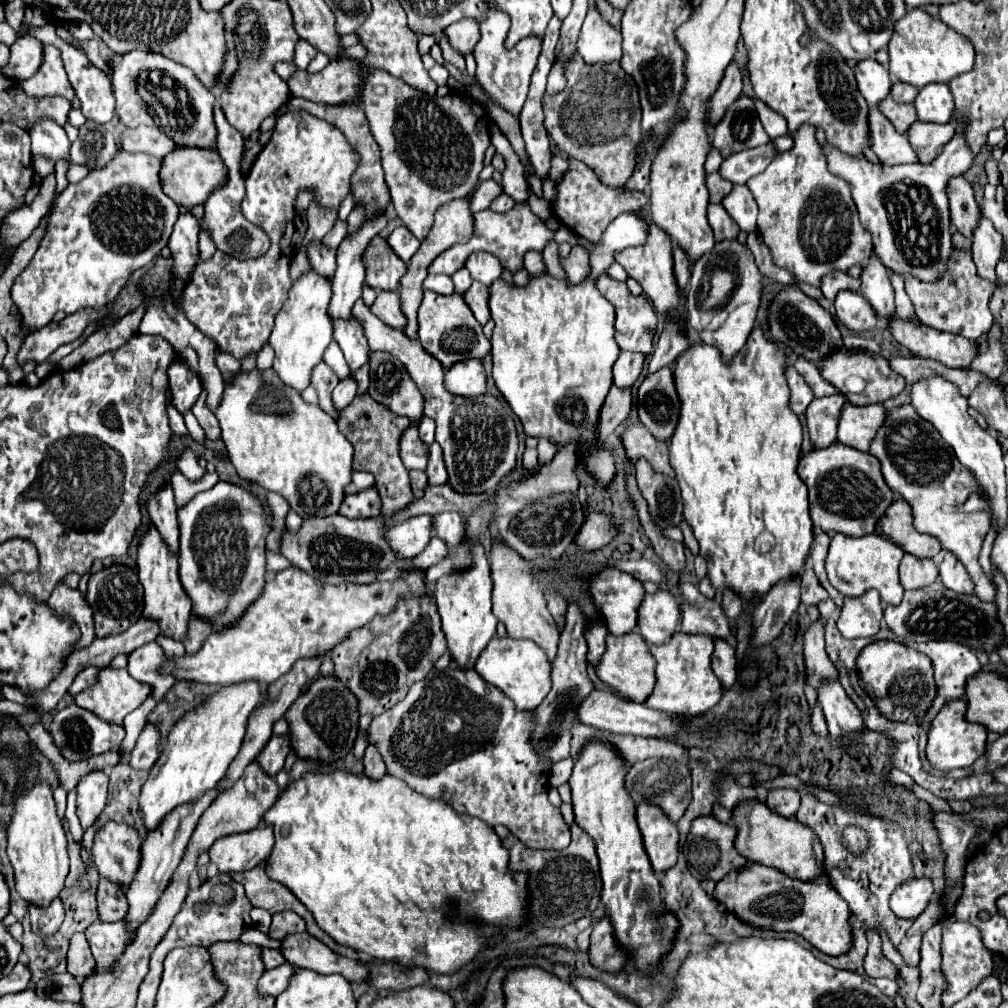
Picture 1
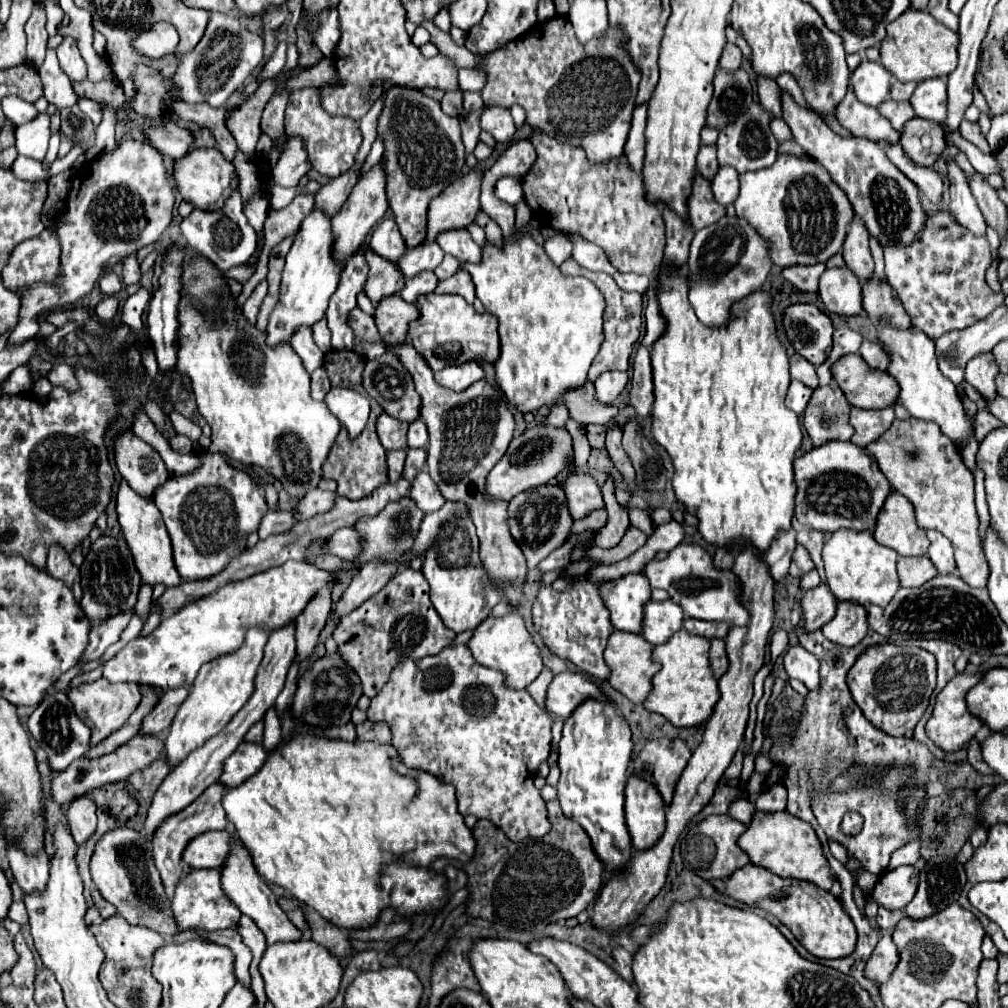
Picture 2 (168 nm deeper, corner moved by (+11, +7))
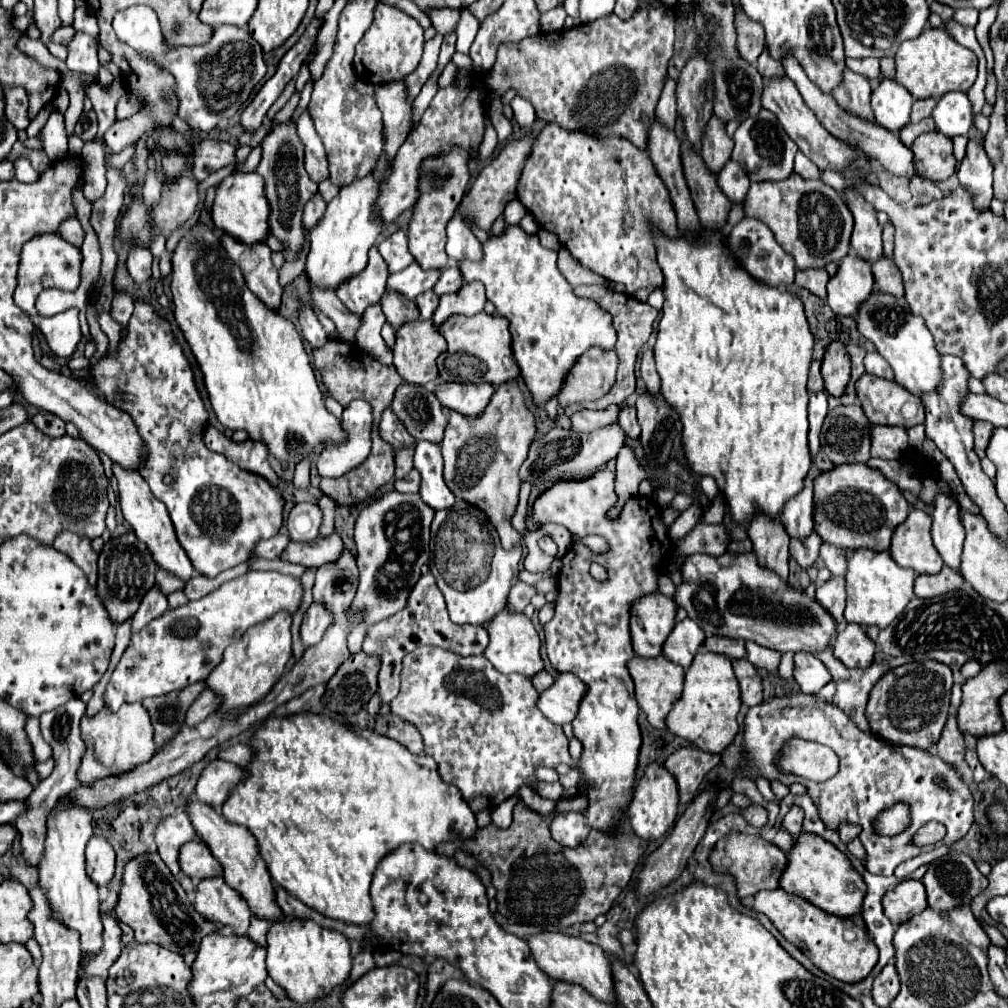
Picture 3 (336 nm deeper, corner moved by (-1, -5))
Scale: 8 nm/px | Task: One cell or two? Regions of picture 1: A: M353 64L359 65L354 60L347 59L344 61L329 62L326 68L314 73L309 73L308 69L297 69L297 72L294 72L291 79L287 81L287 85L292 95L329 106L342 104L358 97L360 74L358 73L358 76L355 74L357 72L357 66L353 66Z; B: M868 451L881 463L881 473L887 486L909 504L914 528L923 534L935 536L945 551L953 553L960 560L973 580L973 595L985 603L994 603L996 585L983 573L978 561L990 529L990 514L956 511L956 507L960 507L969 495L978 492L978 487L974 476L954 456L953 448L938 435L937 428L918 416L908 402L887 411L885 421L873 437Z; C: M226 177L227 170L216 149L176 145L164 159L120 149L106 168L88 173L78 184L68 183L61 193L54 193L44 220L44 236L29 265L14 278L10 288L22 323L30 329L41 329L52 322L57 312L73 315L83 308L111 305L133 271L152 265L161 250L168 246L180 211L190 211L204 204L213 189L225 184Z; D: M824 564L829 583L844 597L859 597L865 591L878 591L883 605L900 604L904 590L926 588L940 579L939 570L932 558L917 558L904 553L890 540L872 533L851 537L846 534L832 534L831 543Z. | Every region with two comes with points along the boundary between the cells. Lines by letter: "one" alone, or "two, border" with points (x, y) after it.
A: one
B: one
C: two, border (161, 159), (159, 168), (160, 187), (181, 209)
D: two, border (904, 553), (897, 568), (899, 583), (904, 589)

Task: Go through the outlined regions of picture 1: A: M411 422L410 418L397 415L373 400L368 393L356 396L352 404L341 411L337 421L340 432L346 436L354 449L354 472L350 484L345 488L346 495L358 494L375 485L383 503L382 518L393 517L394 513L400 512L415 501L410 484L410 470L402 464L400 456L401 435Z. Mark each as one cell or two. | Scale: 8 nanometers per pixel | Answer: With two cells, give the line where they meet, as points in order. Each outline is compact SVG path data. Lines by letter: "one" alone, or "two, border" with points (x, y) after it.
A: two, border (354, 471), (368, 471), (374, 476), (374, 484)

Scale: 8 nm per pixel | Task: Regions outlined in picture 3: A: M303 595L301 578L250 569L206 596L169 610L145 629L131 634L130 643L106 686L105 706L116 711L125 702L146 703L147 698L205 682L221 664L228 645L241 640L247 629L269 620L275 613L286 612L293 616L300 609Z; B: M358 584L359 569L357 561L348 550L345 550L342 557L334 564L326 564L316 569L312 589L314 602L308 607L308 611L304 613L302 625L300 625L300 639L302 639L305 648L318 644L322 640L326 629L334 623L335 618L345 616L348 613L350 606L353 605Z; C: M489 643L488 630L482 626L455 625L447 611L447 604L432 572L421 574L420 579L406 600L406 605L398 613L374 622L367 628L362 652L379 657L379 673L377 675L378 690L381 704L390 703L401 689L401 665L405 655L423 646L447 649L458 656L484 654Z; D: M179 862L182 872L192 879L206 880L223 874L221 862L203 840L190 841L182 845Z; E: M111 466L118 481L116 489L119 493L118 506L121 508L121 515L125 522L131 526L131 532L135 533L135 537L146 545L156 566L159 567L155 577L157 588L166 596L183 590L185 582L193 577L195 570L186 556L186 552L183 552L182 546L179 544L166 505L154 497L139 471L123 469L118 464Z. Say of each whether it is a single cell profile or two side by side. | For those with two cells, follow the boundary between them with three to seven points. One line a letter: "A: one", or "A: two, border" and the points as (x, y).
A: one
B: two, border (314, 603), (320, 604), (334, 618)
C: one
D: one
E: two, border (159, 568), (164, 568), (185, 581)

